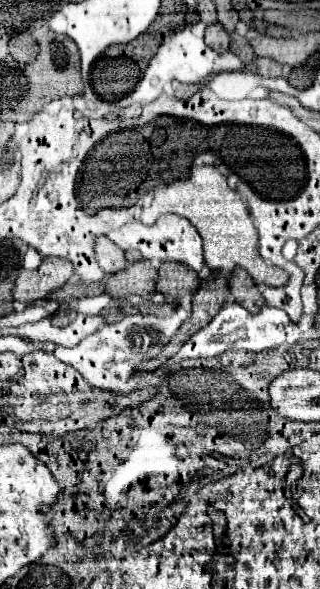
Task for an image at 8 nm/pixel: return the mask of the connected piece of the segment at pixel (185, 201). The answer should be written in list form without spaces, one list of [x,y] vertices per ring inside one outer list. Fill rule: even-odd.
[[[203,165],[203,167],[193,167],[191,177],[185,181],[173,181],[167,183],[159,189],[155,189],[153,203],[151,207],[145,209],[145,217],[141,221],[145,225],[153,225],[161,215],[173,213],[179,217],[185,217],[191,221],[191,225],[197,229],[197,233],[203,239],[203,249],[205,249],[205,263],[211,271],[233,271],[235,267],[243,267],[249,271],[255,283],[263,283],[269,287],[283,287],[289,281],[287,271],[269,265],[261,255],[259,255],[259,237],[257,229],[253,225],[253,219],[247,211],[247,205],[243,203],[241,195],[227,185],[227,177],[221,175],[213,165]]]

